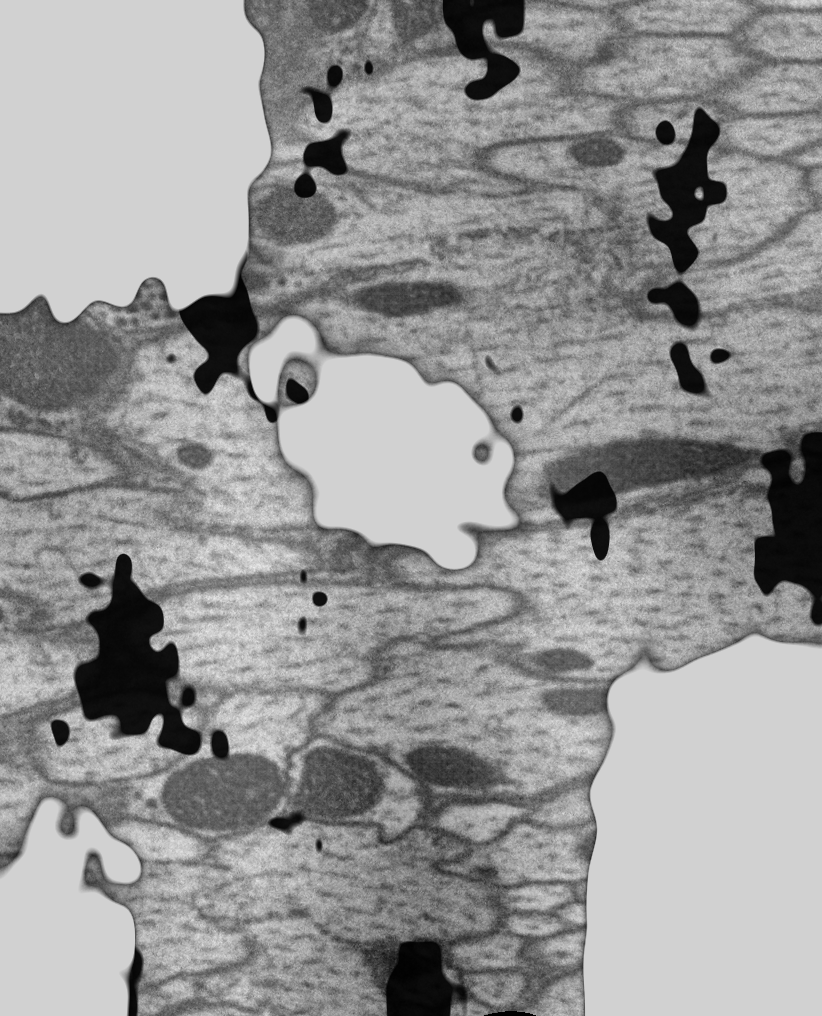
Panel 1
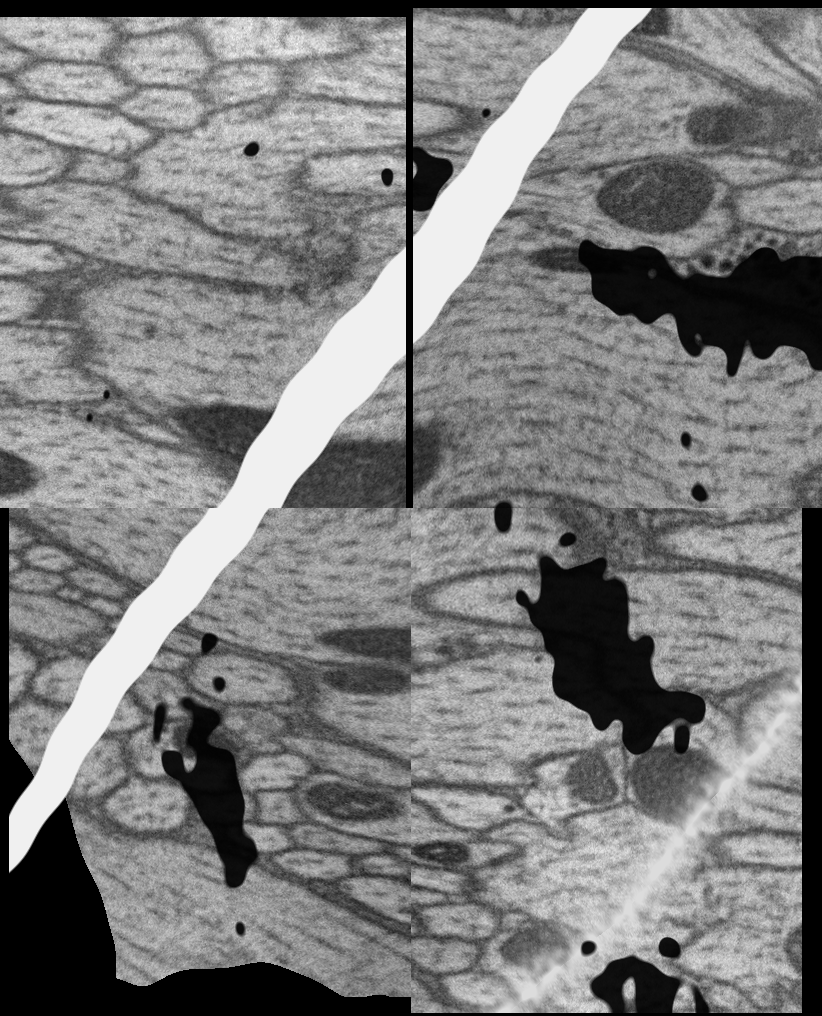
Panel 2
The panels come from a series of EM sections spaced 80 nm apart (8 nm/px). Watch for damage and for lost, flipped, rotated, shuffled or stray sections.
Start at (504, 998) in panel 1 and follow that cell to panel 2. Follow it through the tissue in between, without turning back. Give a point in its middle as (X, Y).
(436, 955)

